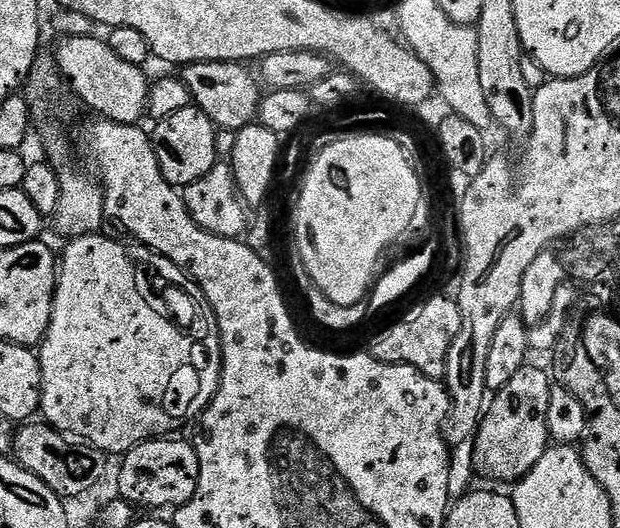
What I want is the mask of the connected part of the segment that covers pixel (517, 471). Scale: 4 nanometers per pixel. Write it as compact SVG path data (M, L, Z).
M533 363L507 383L498 393L492 394L477 436L472 442L473 461L485 477L493 481L510 481L516 483L527 476L531 467L543 459L545 450L551 444L548 429L548 401L551 377L548 372L536 369Z

